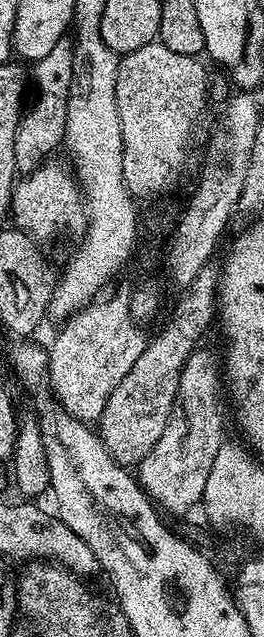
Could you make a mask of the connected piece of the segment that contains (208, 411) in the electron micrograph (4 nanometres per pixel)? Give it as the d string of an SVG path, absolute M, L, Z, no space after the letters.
M199 349L194 351L180 373L178 386L178 402L170 415L164 433L160 433L160 441L152 445L152 453L137 464L136 478L146 496L164 513L184 515L201 504L204 487L208 481L208 472L212 469L212 461L216 461L216 453L220 453L220 445L224 441L222 435L222 395L224 399L224 371L220 366L220 355L214 351Z

